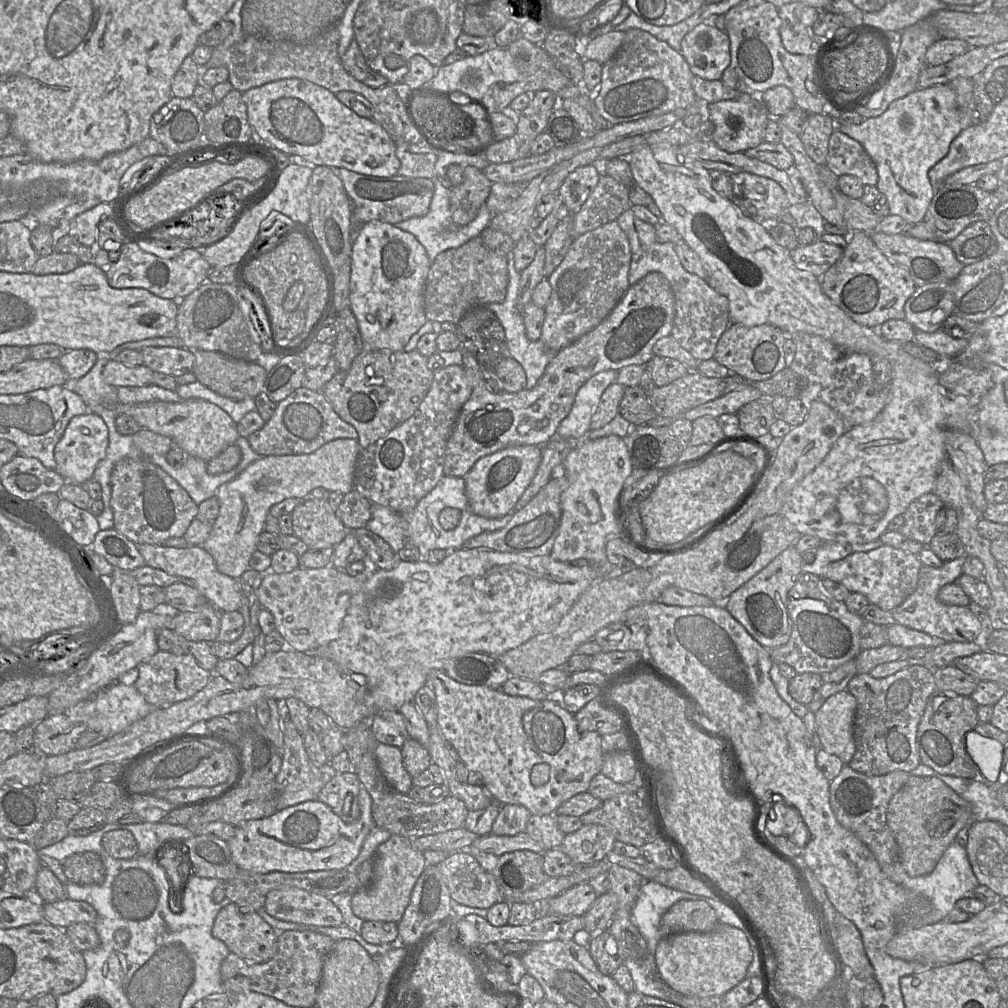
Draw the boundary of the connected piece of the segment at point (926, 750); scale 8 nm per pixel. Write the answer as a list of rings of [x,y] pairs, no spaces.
[[[935,690],[927,700],[918,725],[916,741],[922,764],[939,774],[975,780],[990,786],[991,783],[979,774],[965,747],[966,733],[979,723],[977,708],[977,704],[970,696]]]

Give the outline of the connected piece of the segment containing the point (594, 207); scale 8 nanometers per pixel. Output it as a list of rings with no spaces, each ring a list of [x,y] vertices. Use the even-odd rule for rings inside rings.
[[[601,173],[597,186],[574,215],[574,237],[578,238],[608,222],[617,220],[631,206],[629,192],[628,186]]]

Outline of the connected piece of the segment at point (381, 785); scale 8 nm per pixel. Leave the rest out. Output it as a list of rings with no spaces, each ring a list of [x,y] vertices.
[[[370,719],[361,721],[354,727],[343,731],[343,748],[354,767],[354,772],[362,786],[372,798],[372,817],[376,826],[406,839],[433,835],[463,827],[469,810],[465,803],[453,795],[436,804],[422,804],[407,794],[393,789],[382,776],[375,757],[378,745],[371,727]]]

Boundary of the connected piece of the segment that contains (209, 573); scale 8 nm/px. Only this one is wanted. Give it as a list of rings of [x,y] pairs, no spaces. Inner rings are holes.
[[[138,543],[136,546],[147,566],[161,569],[172,576],[186,577],[193,580],[198,591],[203,594],[209,603],[218,611],[240,611],[243,594],[238,580],[221,573],[217,569],[211,554],[202,546],[175,548],[146,543]]]

